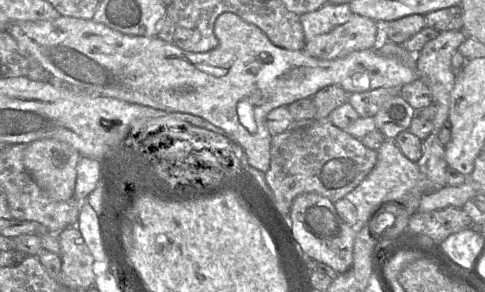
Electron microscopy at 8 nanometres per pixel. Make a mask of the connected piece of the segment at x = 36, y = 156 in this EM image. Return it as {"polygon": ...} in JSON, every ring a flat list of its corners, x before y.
{"polygon":[[39,139,24,149,23,164,41,190,53,201,63,202,74,196,77,164,81,154,70,144,55,139]]}

